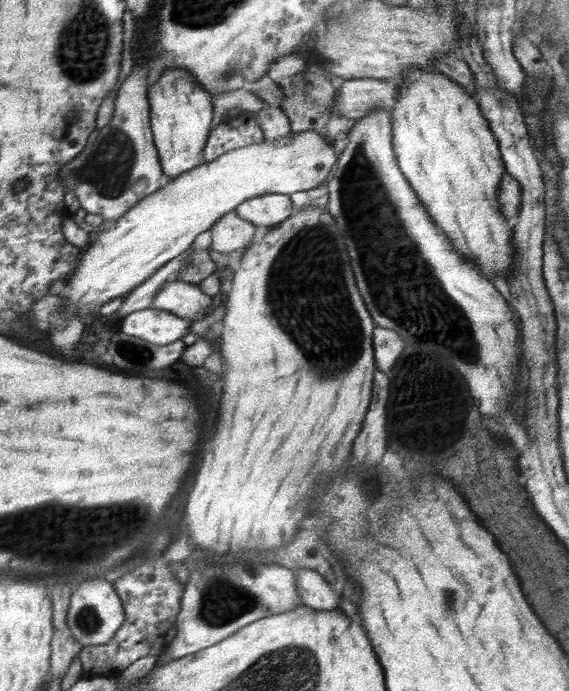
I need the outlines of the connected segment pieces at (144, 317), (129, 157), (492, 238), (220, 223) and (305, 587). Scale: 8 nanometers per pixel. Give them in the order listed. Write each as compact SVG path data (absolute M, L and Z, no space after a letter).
M145 308L124 316L120 328L124 334L164 346L191 334L192 324L192 319L182 318L167 310Z
M142 60L120 84L114 100L114 113L106 127L100 129L94 143L58 174L58 182L74 192L76 200L87 213L99 214L107 222L117 221L142 198L155 193L165 181L159 154L150 126L148 77L149 66Z
M410 70L402 77L398 97L392 113L392 144L402 174L416 191L416 195L436 227L440 227L462 257L476 263L481 274L491 280L503 272L505 280L514 263L513 227L506 226L507 219L498 206L498 185L506 172L500 156L498 142L489 122L483 117L479 103L462 85L436 71Z
M232 210L220 217L212 227L212 250L231 253L234 250L243 251L254 237L256 226L236 214Z
M302 568L296 571L296 588L298 588L298 594L300 594L303 604L312 607L312 609L332 610L341 608L340 596L330 588L330 584L326 582L326 579L314 570Z

